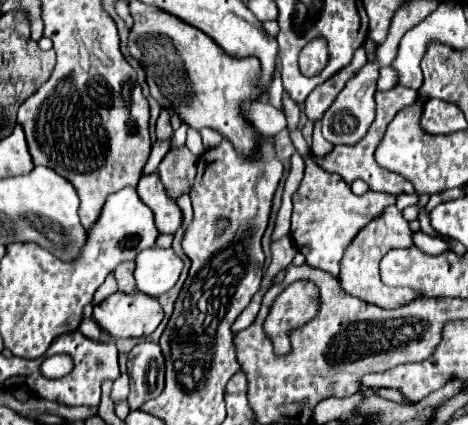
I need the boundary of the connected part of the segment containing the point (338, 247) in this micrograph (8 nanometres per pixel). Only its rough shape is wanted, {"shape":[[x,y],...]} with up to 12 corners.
{"shape":[[282,102],[306,164],[292,240],[306,264],[338,276],[346,246],[392,194],[352,194],[318,166],[298,132],[298,104]]}

